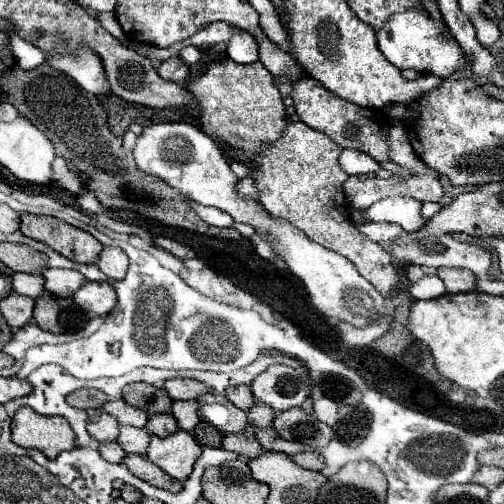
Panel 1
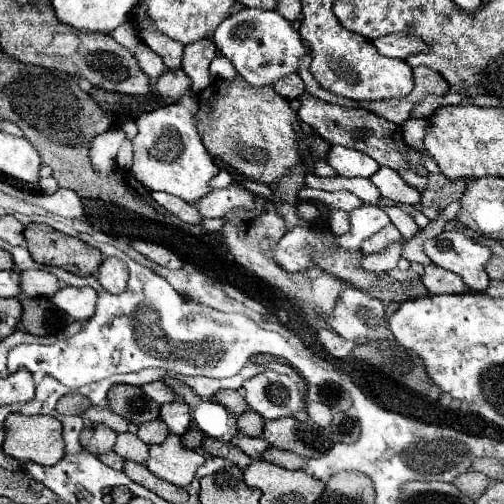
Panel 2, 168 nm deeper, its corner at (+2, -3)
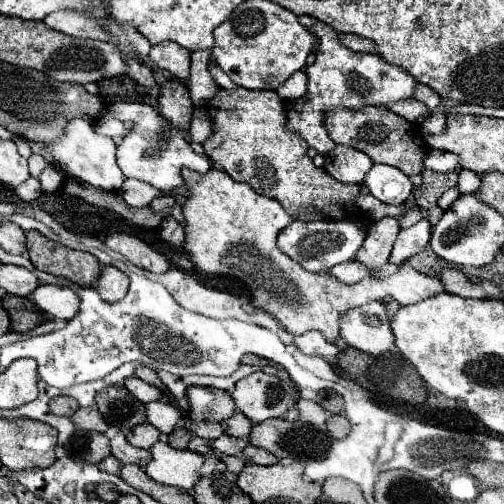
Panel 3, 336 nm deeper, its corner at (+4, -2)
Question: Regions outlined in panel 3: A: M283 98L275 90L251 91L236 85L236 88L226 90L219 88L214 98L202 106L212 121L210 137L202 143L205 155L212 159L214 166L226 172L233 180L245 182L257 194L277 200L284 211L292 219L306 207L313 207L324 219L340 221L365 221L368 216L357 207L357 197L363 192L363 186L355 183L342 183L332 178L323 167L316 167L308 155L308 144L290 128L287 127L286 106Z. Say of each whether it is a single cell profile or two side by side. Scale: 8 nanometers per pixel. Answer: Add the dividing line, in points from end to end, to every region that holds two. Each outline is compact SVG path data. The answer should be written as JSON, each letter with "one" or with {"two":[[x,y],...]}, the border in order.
{"A":"one"}

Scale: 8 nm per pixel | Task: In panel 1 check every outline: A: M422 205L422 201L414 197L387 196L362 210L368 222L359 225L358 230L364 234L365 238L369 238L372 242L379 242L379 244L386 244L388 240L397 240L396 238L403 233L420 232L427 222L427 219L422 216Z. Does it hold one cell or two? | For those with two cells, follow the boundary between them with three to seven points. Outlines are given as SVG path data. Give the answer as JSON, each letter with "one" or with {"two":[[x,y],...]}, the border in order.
{"A":{"two":[[368,222],[393,222],[404,232]]}}

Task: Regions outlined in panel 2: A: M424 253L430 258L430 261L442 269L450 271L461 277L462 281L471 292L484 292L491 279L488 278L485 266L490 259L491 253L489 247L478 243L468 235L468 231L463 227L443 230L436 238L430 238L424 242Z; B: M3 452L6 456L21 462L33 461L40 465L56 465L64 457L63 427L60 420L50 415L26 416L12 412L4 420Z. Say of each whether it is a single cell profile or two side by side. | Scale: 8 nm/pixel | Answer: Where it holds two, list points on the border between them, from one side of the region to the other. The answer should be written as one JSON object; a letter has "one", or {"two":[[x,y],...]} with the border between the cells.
{"A":"one","B":"one"}

